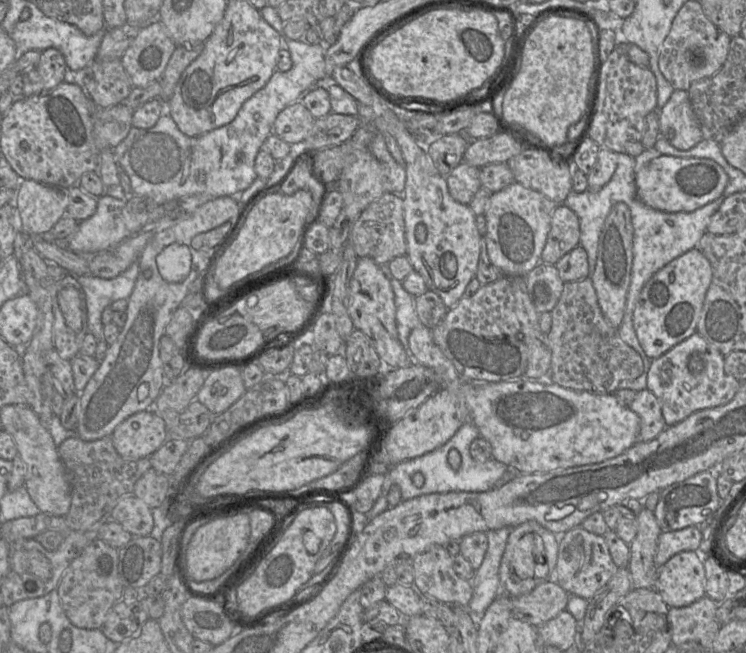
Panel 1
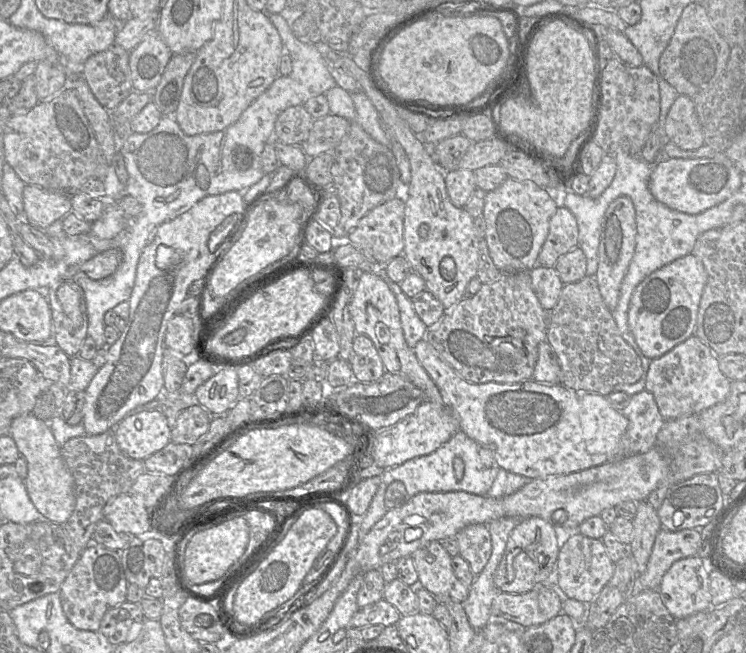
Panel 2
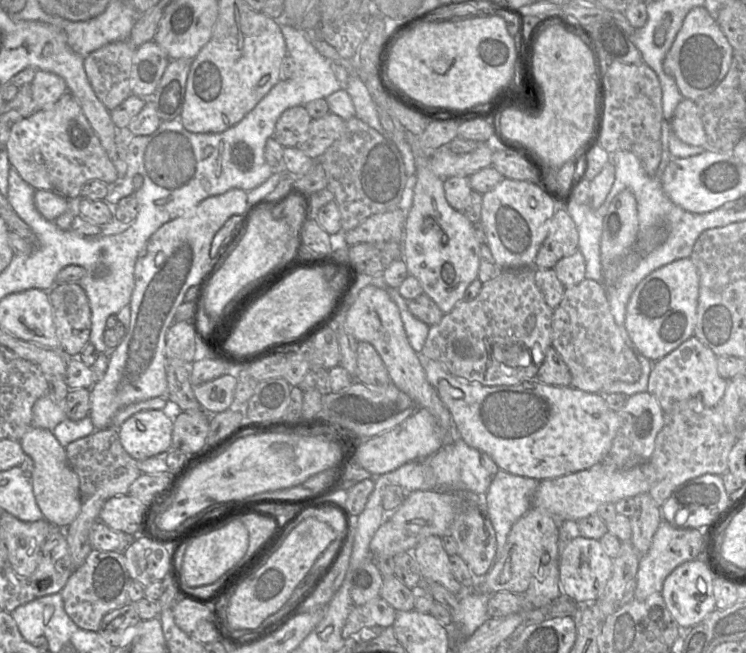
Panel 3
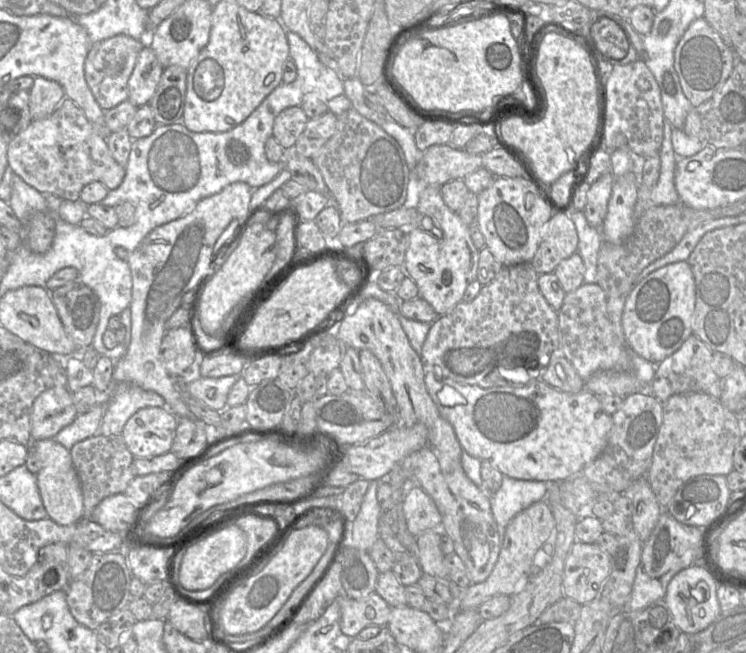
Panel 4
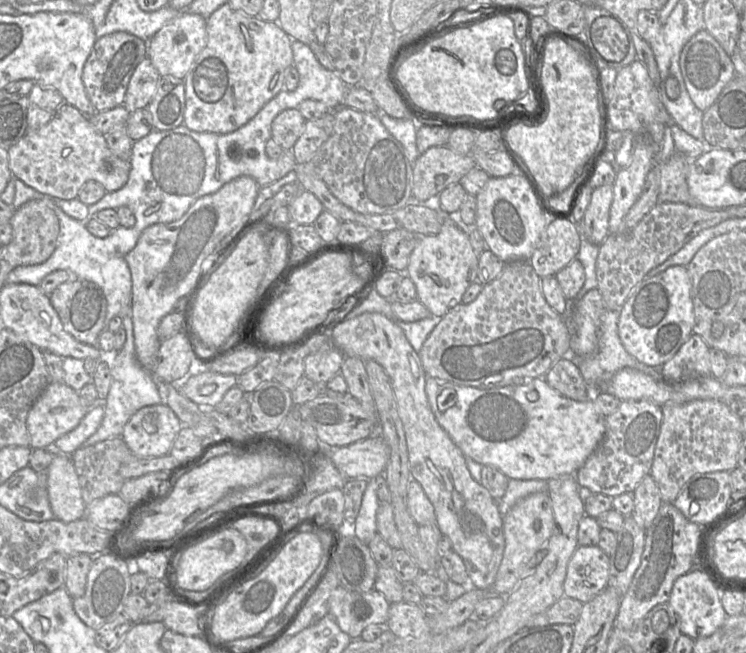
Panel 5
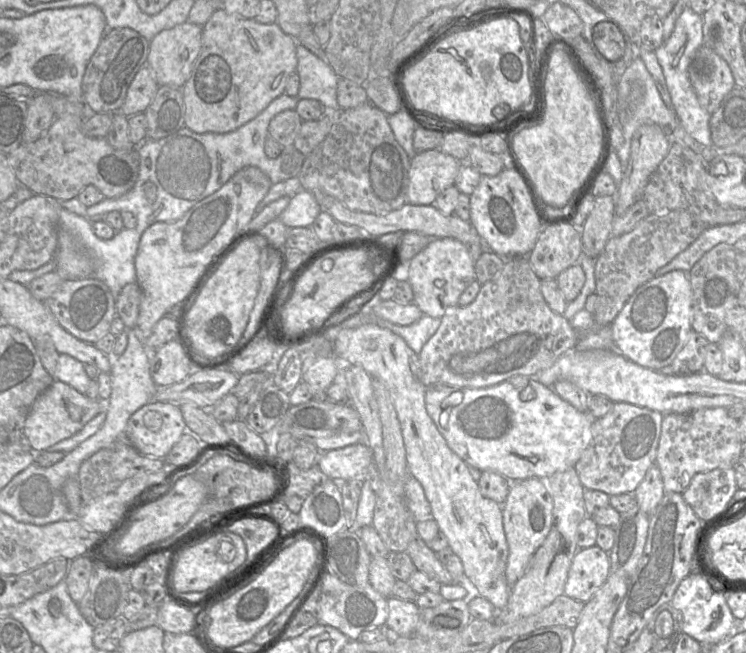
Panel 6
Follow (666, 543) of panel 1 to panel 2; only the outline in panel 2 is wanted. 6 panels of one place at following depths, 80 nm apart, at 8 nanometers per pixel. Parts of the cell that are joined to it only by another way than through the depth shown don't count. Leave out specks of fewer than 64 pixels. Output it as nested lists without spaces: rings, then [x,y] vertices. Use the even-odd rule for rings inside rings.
[[[662,528],[655,538],[646,569],[638,577],[638,589],[658,589],[671,565],[679,559],[697,555],[700,545],[699,529],[671,532]]]

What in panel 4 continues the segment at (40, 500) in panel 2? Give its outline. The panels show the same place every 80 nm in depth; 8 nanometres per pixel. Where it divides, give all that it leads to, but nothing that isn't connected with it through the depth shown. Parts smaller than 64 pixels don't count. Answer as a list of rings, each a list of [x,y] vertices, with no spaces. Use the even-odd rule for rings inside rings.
[[[53,438],[31,441],[40,461],[37,485],[48,518],[59,525],[76,523],[83,517],[83,494],[70,451]]]

